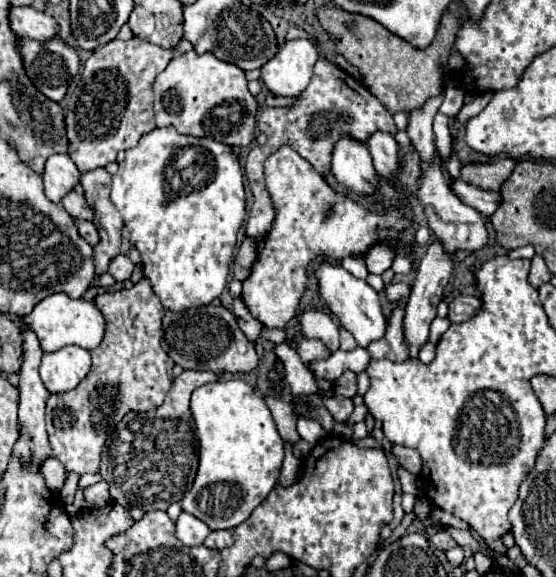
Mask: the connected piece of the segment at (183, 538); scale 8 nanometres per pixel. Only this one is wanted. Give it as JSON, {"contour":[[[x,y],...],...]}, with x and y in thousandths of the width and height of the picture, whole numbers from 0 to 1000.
{"contour":[[[327,887],[320,905],[317,905],[317,932],[331,943],[331,946],[360,946],[371,929],[378,925],[378,915],[356,901],[353,894]]]}

